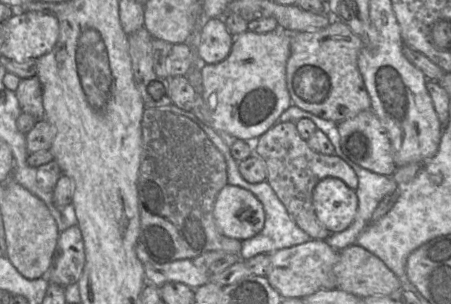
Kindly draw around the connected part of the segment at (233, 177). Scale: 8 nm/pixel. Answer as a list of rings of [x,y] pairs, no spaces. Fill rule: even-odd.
[[[169,103],[166,107],[162,108],[168,108],[171,112],[175,114],[180,114],[187,116],[189,119],[191,119],[194,123],[196,123],[208,136],[210,141],[215,145],[215,147],[222,153],[222,155],[225,158],[226,165],[227,165],[227,181],[230,185],[235,185],[242,187],[244,189],[249,190],[251,193],[253,193],[257,199],[262,203],[264,212],[265,212],[265,222],[262,230],[256,234],[255,236],[251,237],[250,239],[246,239],[242,241],[241,245],[241,251],[239,253],[239,258],[241,260],[247,260],[255,255],[261,254],[261,253],[268,253],[272,254],[273,252],[283,249],[283,248],[289,248],[295,245],[299,245],[302,243],[305,243],[309,240],[311,240],[311,237],[302,230],[296,222],[293,220],[293,218],[289,215],[287,212],[285,206],[283,203],[279,200],[276,193],[270,186],[270,184],[264,180],[259,183],[249,183],[247,182],[240,174],[238,170],[238,161],[236,161],[230,152],[230,147],[227,145],[227,143],[219,136],[219,133],[216,132],[213,128],[211,128],[208,125],[205,125],[202,121],[200,121],[196,115],[191,111],[183,110],[179,107],[177,107],[173,103]]]

